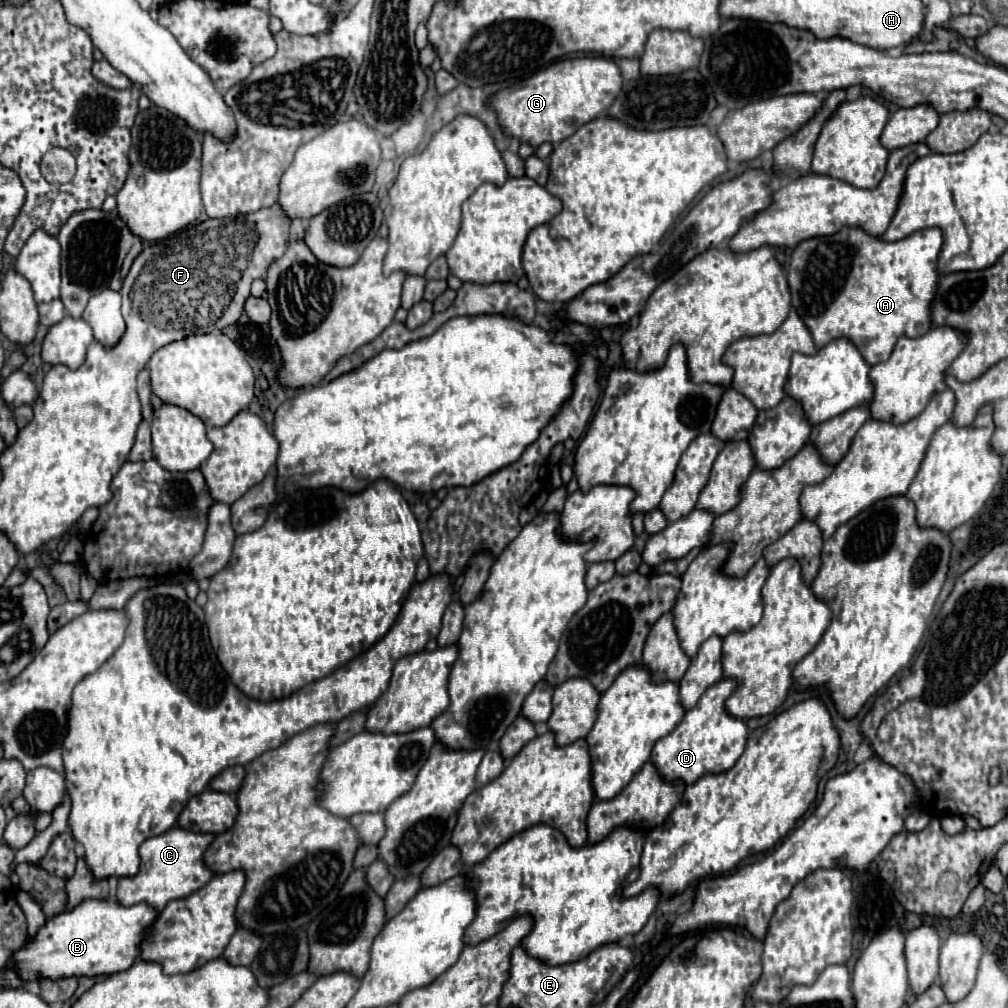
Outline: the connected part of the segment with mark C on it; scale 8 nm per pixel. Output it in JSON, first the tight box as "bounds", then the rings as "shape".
{"bounds":[117,827,213,909],"shape":[[[173,827],[165,831],[163,835],[147,839],[139,847],[141,855],[141,869],[135,877],[123,877],[119,879],[117,897],[123,905],[135,905],[147,901],[155,909],[163,909],[171,899],[183,899],[191,895],[193,891],[207,885],[213,877],[213,871],[205,865],[203,853],[211,845],[213,835],[211,833],[193,833],[181,827]]]}

